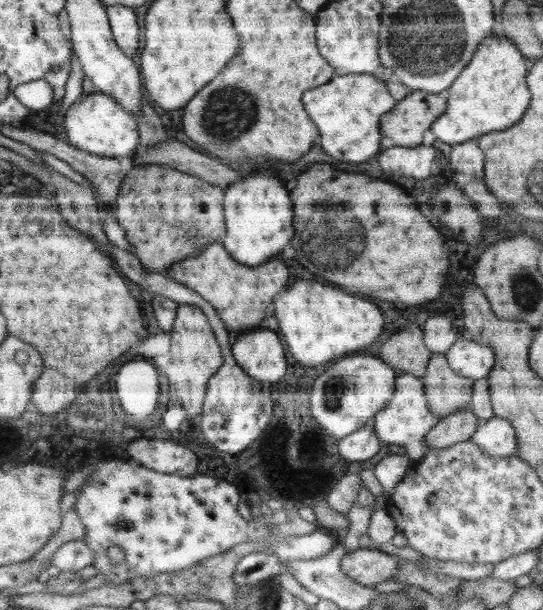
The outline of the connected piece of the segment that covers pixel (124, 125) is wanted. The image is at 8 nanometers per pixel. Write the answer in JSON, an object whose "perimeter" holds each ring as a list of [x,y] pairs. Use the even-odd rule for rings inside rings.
{"perimeter":[[[97,91],[82,96],[68,108],[63,126],[68,133],[70,144],[80,150],[106,158],[132,157],[140,145],[137,120],[128,110],[122,108],[118,100]]]}

